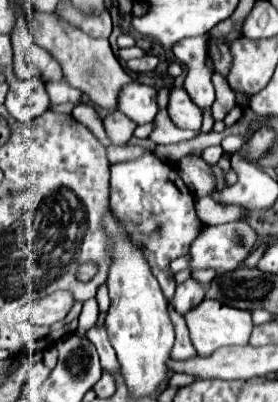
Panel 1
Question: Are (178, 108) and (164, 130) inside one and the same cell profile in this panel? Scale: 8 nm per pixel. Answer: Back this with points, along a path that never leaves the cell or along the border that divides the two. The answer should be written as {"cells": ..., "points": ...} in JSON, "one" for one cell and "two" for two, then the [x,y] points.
{"cells":"two","points":[[168,107],[169,118],[172,120],[172,123],[175,124],[175,126],[178,126],[182,129],[199,132]]}

